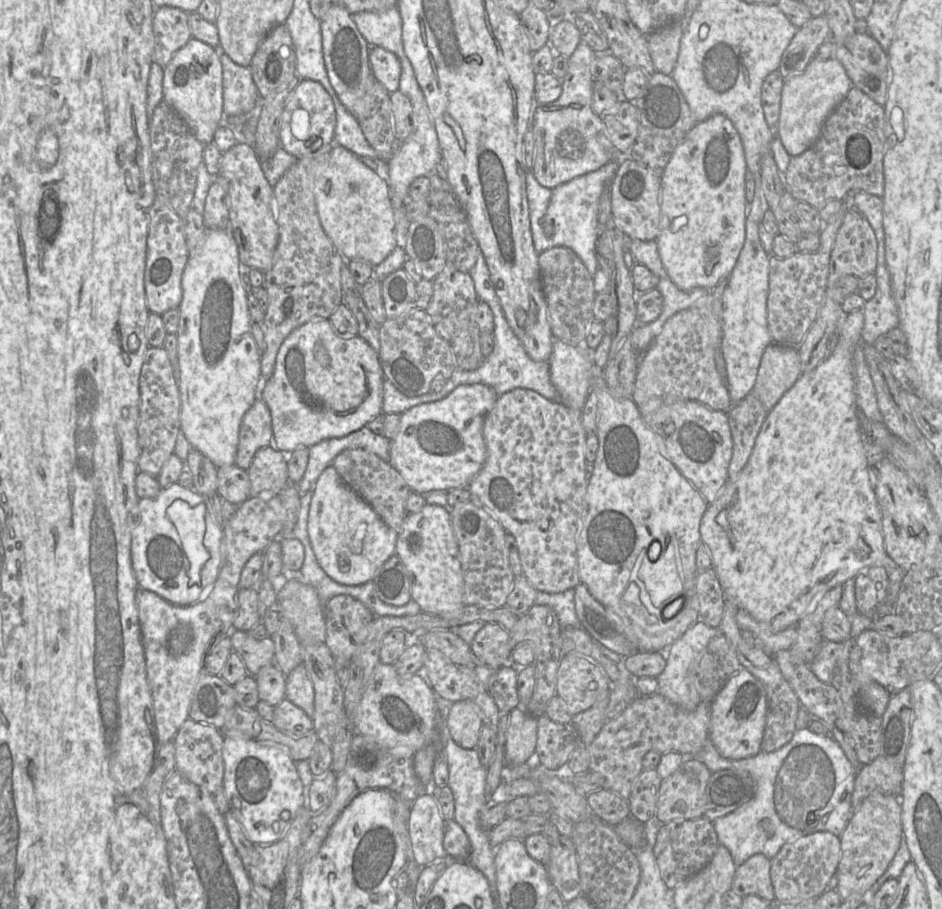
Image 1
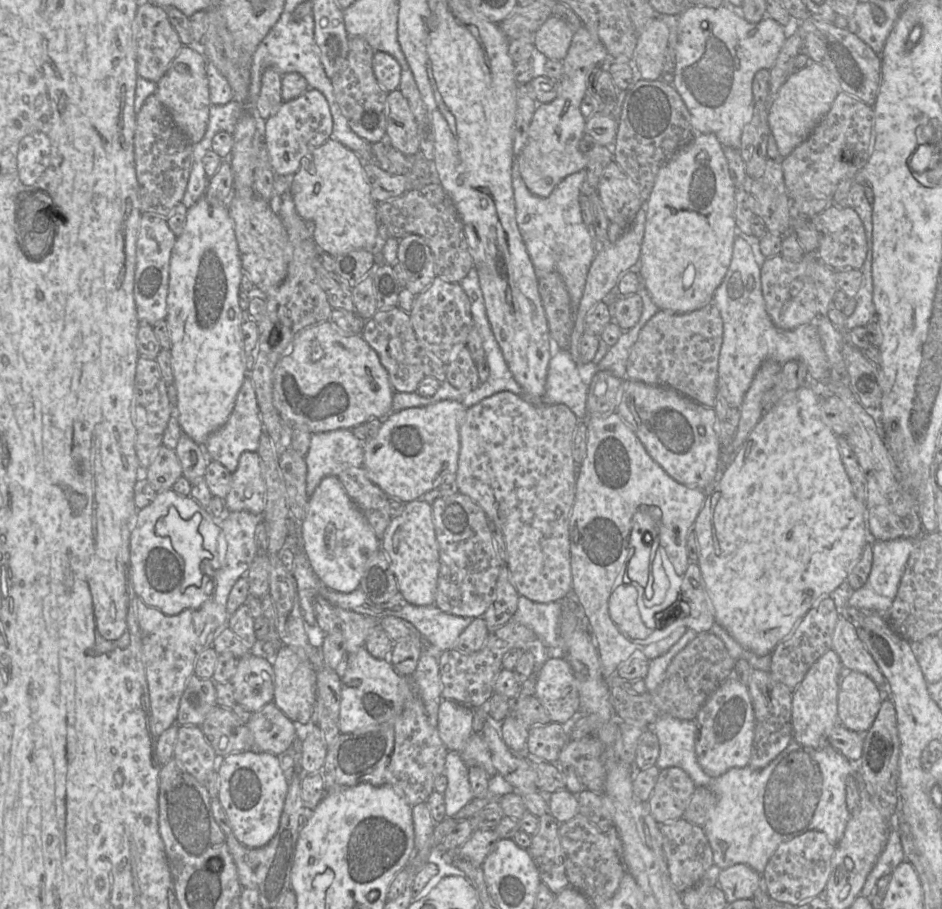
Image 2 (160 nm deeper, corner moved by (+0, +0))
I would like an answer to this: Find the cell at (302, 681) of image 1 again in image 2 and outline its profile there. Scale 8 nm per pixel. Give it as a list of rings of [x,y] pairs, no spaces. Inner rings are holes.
[[[282,645],[272,661],[274,671],[274,704],[294,723],[311,720],[316,700],[316,671],[302,652]]]

